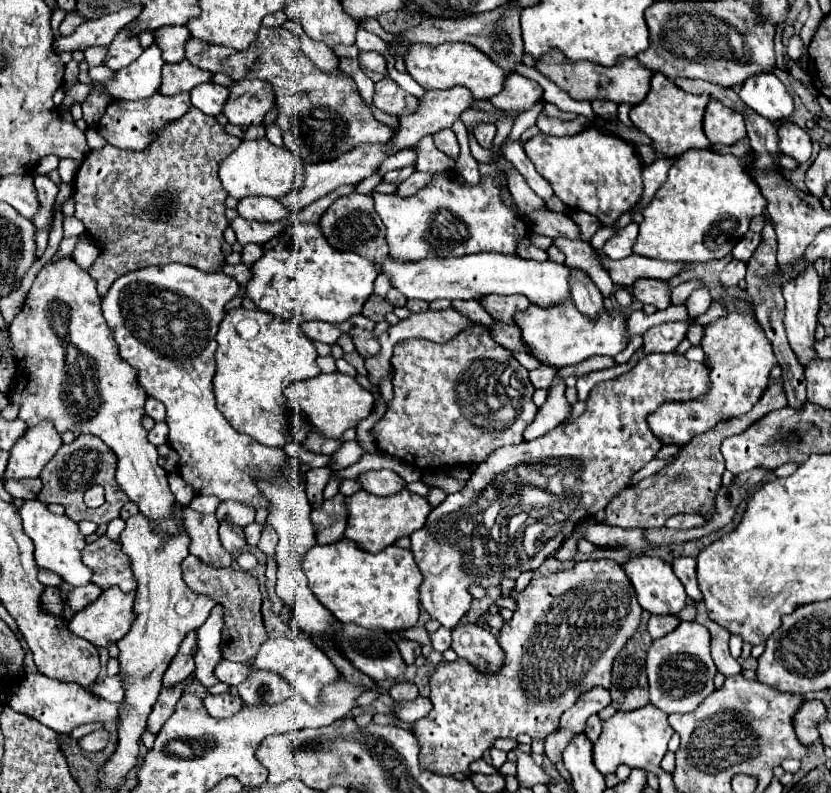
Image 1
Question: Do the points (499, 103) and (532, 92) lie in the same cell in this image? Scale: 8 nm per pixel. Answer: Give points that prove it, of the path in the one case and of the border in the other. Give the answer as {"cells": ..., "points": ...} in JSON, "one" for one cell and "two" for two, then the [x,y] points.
{"cells":"one","points":[[526,101]]}

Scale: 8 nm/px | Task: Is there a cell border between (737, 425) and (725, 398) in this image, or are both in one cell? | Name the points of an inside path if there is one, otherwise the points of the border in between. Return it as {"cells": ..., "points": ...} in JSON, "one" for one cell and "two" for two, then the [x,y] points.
{"cells":"two","points":[[686,445],[690,439],[713,429],[719,422],[739,417],[751,411],[752,407],[756,405],[764,391],[769,387],[771,381]]}

